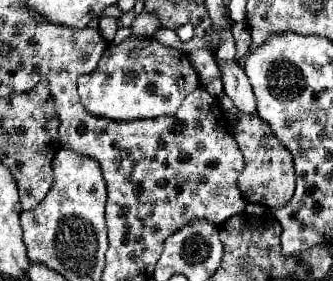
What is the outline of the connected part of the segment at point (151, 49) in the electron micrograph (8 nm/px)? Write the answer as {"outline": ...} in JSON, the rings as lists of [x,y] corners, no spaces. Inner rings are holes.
{"outline":[[[127,37],[119,45],[109,45],[103,53],[97,69],[89,75],[79,77],[79,97],[87,113],[95,117],[105,117],[111,121],[133,121],[133,119],[155,119],[169,115],[173,117],[181,105],[181,101],[199,87],[199,75],[191,67],[187,53],[177,51],[173,47],[161,45],[151,37]]]}

